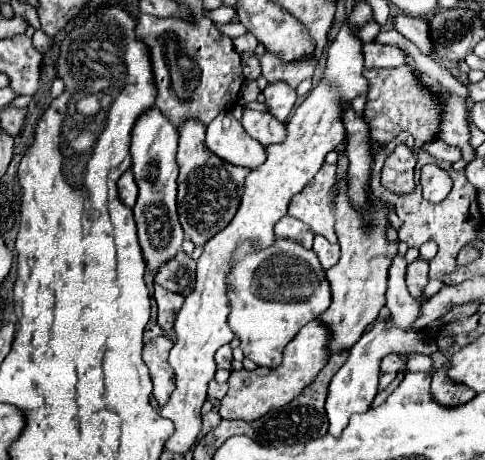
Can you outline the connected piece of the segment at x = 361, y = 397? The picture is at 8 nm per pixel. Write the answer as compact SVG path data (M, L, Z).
M379 321L369 333L365 333L353 347L351 347L351 355L345 361L345 365L335 373L335 377L331 379L329 385L329 397L327 397L327 417L329 417L329 433L333 437L339 437L343 433L343 429L349 423L349 417L353 413L363 413L371 407L375 395L377 395L377 377L379 377L379 363L385 355L389 353L425 353L431 355L435 353L437 341L435 341L435 349L425 341L423 335L415 335L413 331L403 331L393 327L389 321Z

